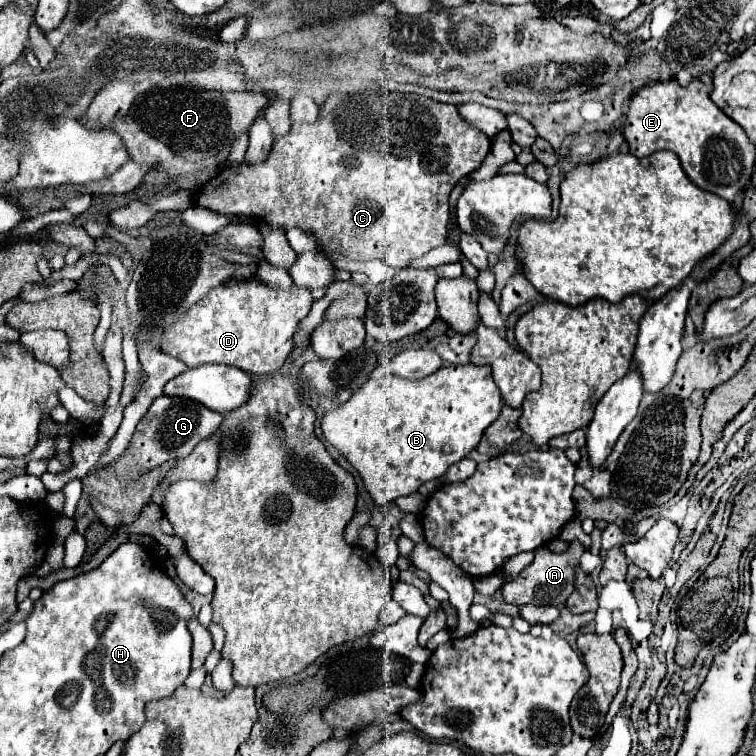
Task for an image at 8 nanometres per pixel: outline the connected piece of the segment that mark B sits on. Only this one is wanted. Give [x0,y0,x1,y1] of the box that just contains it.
[321,362,503,506]

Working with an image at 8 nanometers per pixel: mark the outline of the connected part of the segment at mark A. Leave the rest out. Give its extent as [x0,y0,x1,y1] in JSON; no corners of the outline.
[501,542,585,604]

